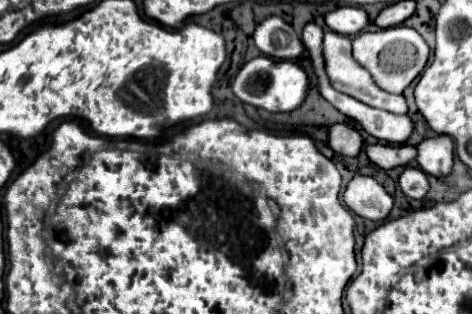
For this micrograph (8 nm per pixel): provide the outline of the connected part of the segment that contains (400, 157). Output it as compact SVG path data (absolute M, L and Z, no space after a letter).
M370 145L366 147L366 155L372 163L376 163L380 169L394 169L394 167L408 167L412 161L416 161L416 147L412 145Z

